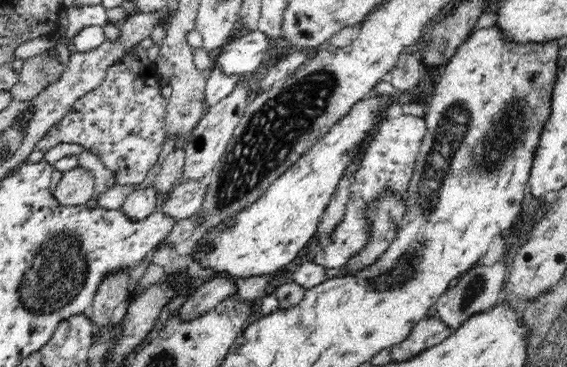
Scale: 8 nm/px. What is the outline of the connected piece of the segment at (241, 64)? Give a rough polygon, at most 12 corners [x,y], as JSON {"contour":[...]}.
{"contour":[[256,30],[211,53],[225,75],[254,73],[270,51]]}

